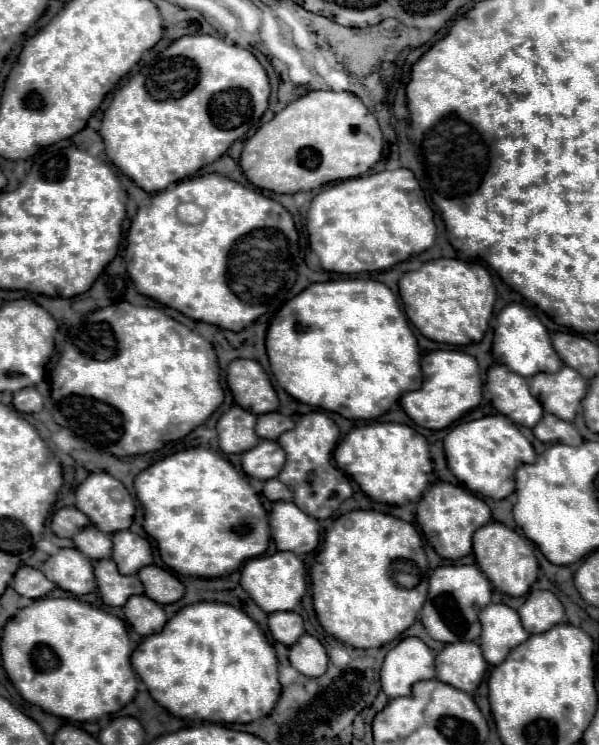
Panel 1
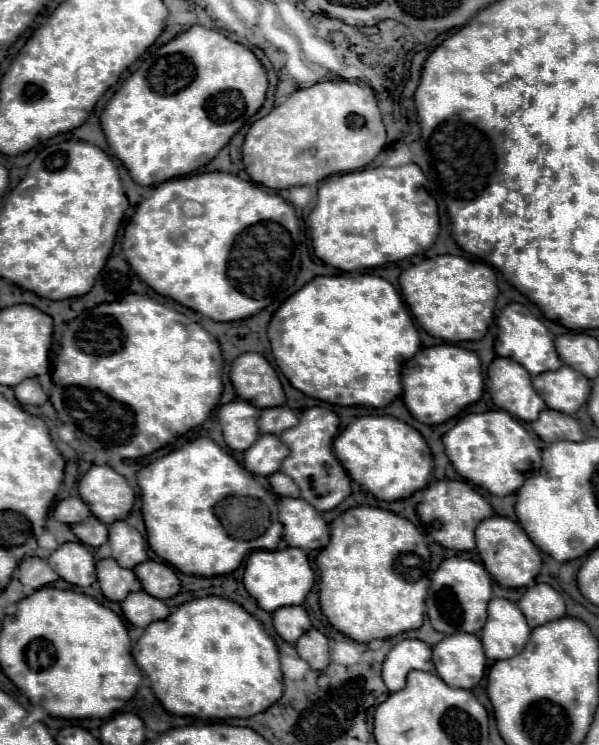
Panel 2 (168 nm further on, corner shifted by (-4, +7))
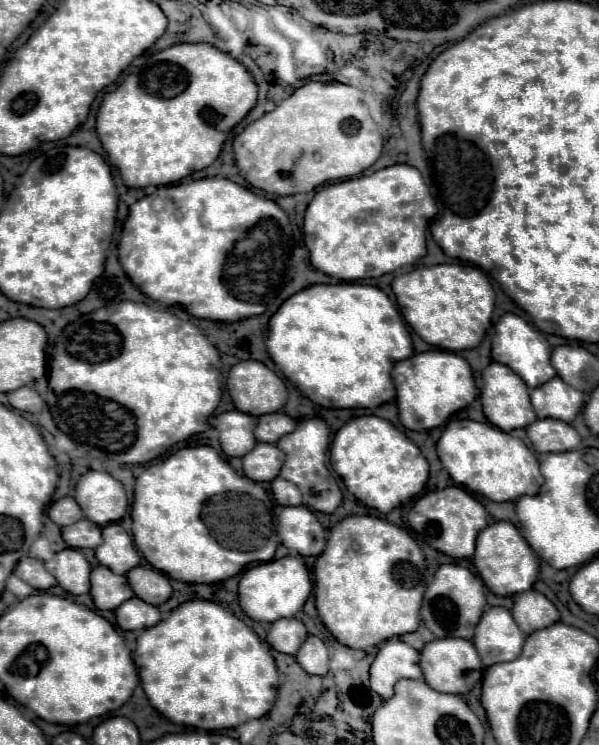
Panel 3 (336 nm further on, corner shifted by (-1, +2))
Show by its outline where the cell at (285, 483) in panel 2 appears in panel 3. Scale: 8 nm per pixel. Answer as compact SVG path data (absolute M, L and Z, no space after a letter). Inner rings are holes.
M275 478L271 482L271 490L273 490L273 496L275 500L281 504L281 506L301 506L301 492L299 488L295 488L295 484L291 484L289 480L283 480L283 478Z

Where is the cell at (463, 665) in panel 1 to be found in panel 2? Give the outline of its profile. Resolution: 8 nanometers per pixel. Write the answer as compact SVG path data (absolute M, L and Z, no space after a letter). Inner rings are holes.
M448 635L432 651L436 673L444 683L462 689L474 689L480 683L486 671L486 655L476 635Z

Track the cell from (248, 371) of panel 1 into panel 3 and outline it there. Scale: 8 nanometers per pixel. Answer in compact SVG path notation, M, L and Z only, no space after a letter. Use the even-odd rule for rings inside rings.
M257 360L235 364L227 376L227 388L237 410L251 416L279 412L287 402L283 380Z

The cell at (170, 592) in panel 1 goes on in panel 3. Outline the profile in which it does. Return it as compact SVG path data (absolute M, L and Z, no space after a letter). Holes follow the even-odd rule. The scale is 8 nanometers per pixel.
M135 566L131 572L127 572L127 580L137 598L145 600L147 604L161 606L171 596L169 578L155 568Z

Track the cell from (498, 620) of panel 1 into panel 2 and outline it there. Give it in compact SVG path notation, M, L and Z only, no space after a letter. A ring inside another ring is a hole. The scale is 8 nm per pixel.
M492 599L488 619L482 629L482 645L492 661L510 659L522 651L530 637L530 627L518 605L508 599Z

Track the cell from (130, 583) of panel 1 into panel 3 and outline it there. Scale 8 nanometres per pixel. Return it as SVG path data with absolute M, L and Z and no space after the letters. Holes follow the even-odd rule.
M105 566L91 570L91 596L99 610L115 610L119 604L133 598L125 576L113 574Z

